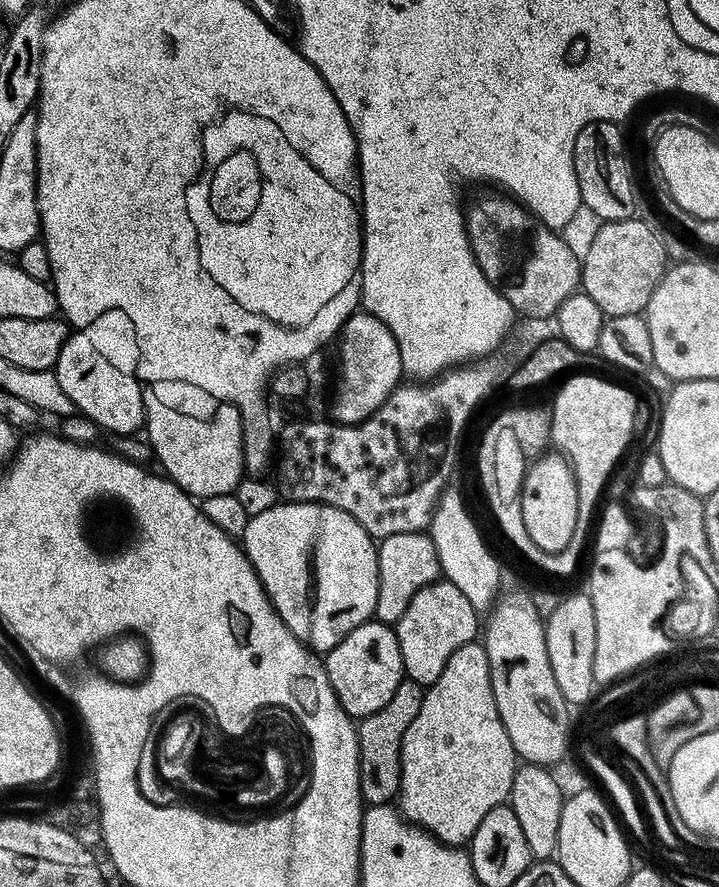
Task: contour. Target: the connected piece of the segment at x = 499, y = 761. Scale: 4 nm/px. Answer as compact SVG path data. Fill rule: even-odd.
M473 642L466 646L458 646L454 654L450 654L450 662L446 662L446 670L442 670L442 678L438 682L427 685L422 702L422 710L418 710L418 718L410 722L410 730L406 730L406 738L402 738L402 778L400 779L400 794L398 808L403 818L411 821L419 828L436 837L444 844L464 846L471 841L474 830L478 830L478 822L494 810L494 806L505 803L511 797L514 774L518 767L518 757L510 742L510 734L506 734L506 726L502 726L502 718L498 714L498 706L494 702L494 690L490 682L490 658L486 654L483 643Z

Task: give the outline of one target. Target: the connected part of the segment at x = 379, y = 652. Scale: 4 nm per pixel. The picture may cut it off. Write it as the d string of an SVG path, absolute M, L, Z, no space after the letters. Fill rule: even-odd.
M369 622L350 630L338 646L327 652L323 661L344 715L353 718L363 718L374 714L374 710L382 710L382 706L394 698L394 690L398 690L401 680L405 679L395 627L379 622Z

